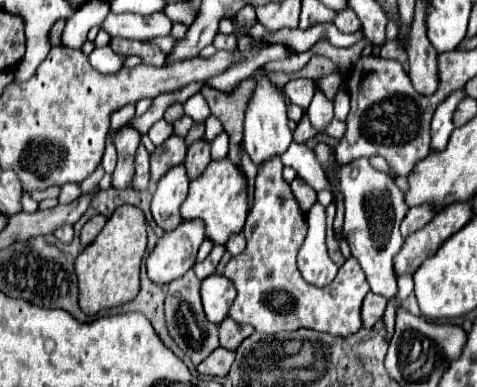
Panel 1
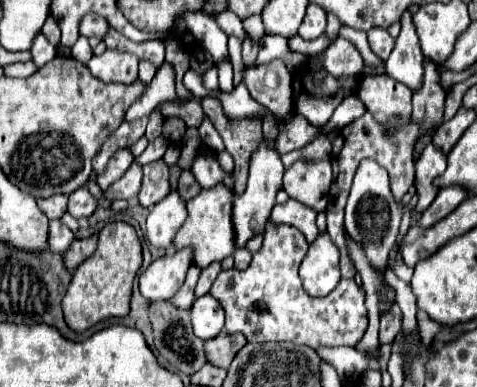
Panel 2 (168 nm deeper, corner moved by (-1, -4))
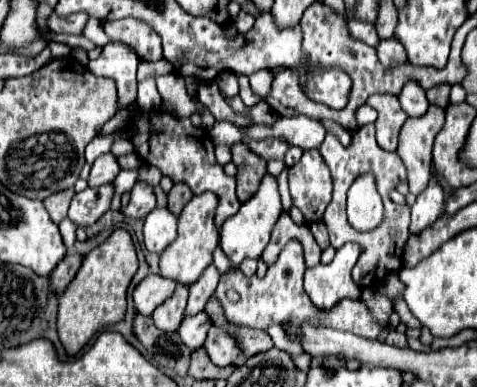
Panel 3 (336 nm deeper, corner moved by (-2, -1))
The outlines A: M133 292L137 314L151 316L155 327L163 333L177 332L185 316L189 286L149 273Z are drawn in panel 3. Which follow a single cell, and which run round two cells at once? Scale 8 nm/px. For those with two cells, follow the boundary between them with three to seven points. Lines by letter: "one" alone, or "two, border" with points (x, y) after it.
A: two, border (177, 284), (171, 294), (151, 313), (151, 316)

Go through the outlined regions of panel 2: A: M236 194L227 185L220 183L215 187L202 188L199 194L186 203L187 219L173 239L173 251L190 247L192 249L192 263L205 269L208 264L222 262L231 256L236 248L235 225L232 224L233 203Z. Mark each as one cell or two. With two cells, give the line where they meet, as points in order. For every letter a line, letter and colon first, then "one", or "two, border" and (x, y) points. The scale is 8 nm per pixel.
A: one

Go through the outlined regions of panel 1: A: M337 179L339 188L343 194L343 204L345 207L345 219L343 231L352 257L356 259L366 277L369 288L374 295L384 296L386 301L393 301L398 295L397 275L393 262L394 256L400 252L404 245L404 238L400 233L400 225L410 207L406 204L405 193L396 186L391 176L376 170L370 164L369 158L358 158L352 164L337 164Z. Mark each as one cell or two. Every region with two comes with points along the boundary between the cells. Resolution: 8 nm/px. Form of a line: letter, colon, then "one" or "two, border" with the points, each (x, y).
A: one

